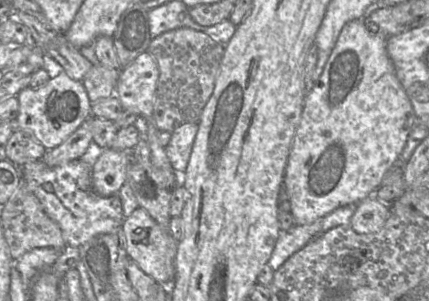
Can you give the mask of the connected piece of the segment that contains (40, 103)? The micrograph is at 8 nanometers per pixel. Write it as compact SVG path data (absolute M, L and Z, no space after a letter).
M65 72L51 77L41 88L27 87L17 94L19 112L16 128L24 130L51 150L66 140L89 116L92 115L92 102L81 81L70 78Z

